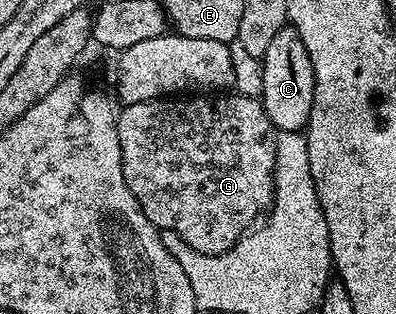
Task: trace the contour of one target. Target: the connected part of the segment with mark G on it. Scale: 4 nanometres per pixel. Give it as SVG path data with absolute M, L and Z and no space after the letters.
M187 94L182 98L146 100L145 102L126 105L118 113L117 130L121 142L121 170L125 174L125 186L129 186L133 198L137 198L145 218L149 218L149 222L153 222L153 226L157 229L173 230L177 234L181 234L183 241L189 246L193 246L193 250L214 256L229 250L241 237L252 231L256 221L270 209L275 197L275 141L277 130L273 126L273 122L269 122L269 114L265 114L262 99L238 94Z

